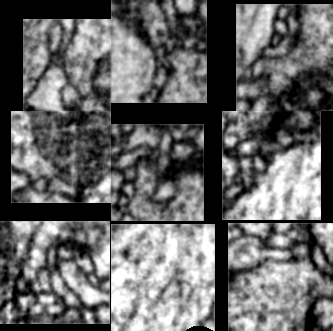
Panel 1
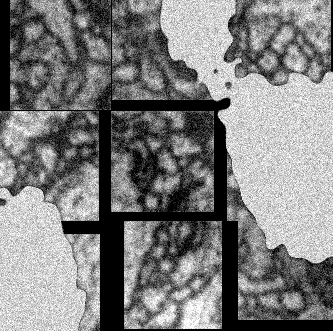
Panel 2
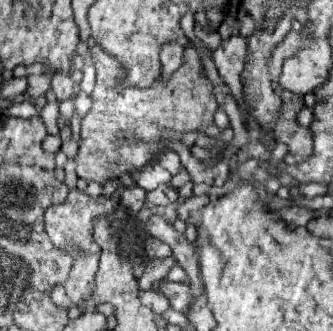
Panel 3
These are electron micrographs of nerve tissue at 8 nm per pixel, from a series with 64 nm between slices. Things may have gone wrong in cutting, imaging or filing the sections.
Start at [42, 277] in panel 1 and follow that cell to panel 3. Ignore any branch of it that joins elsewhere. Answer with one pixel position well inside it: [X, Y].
[63, 85]

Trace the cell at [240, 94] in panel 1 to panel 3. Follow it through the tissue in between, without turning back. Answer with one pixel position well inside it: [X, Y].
[181, 297]

